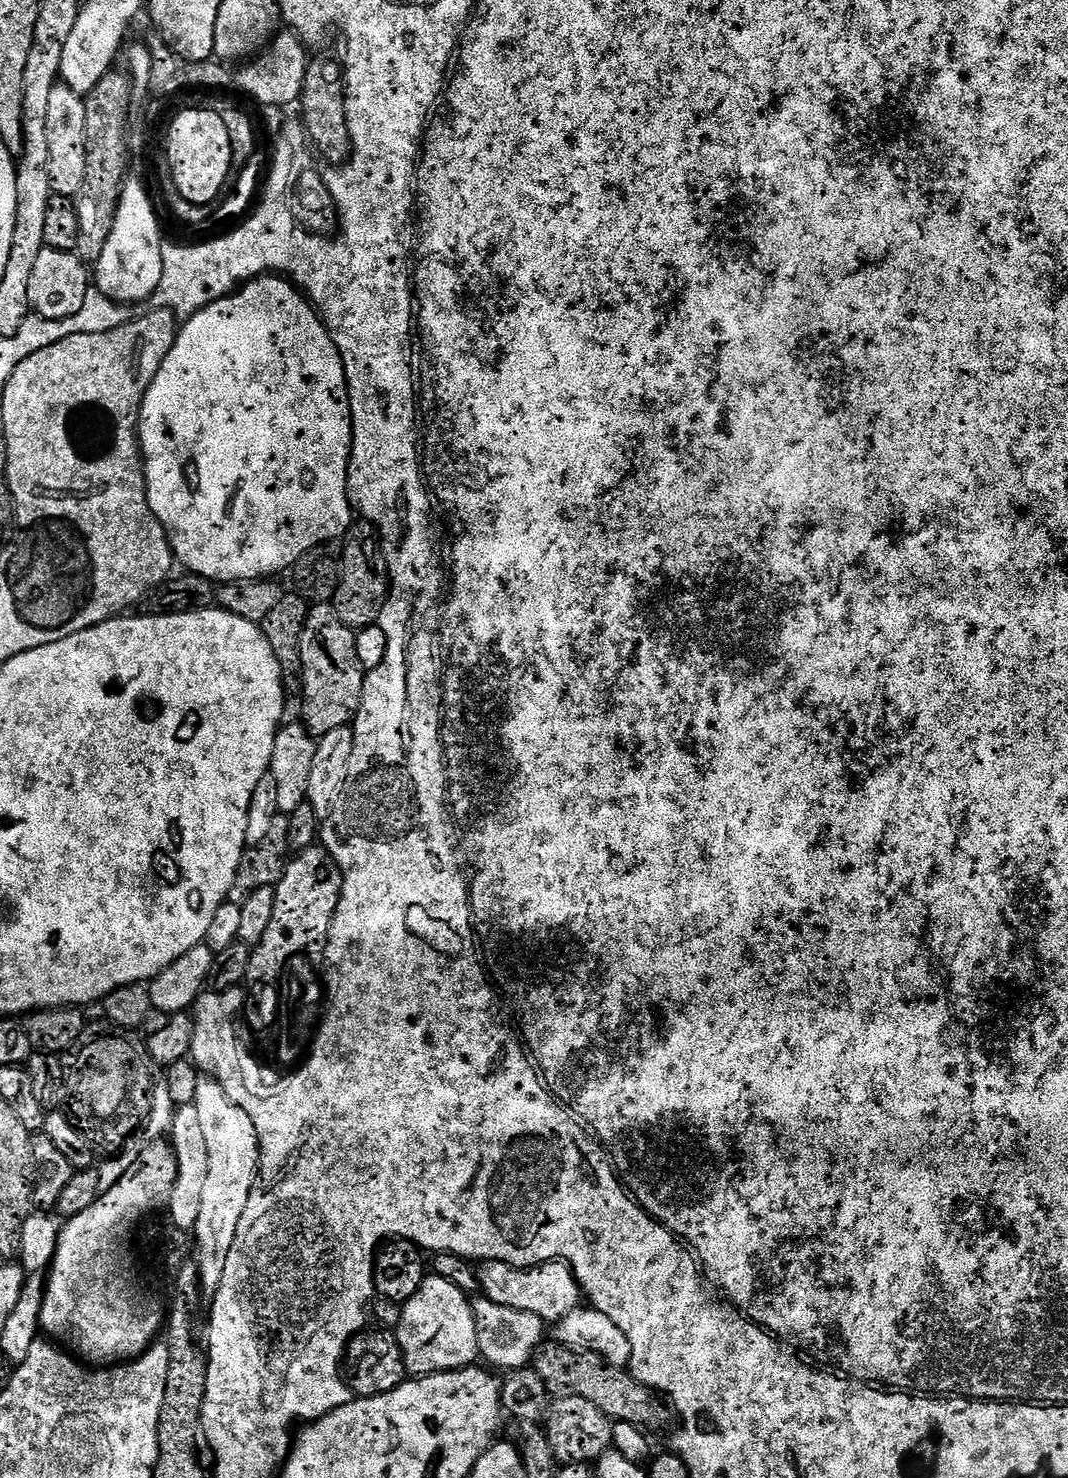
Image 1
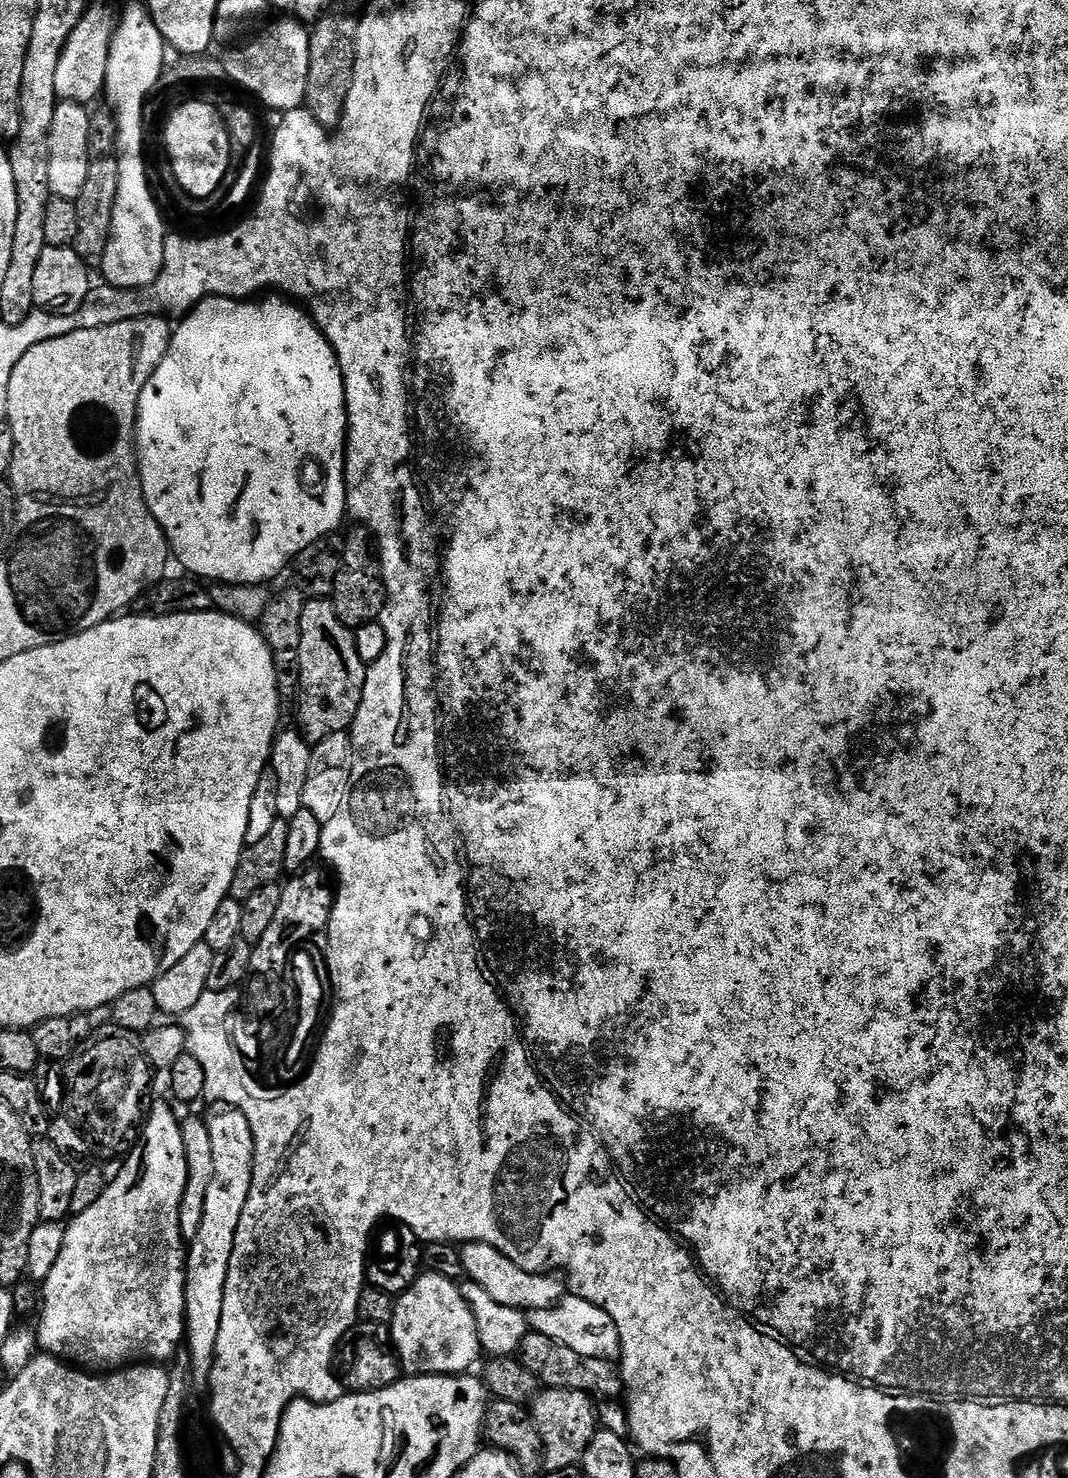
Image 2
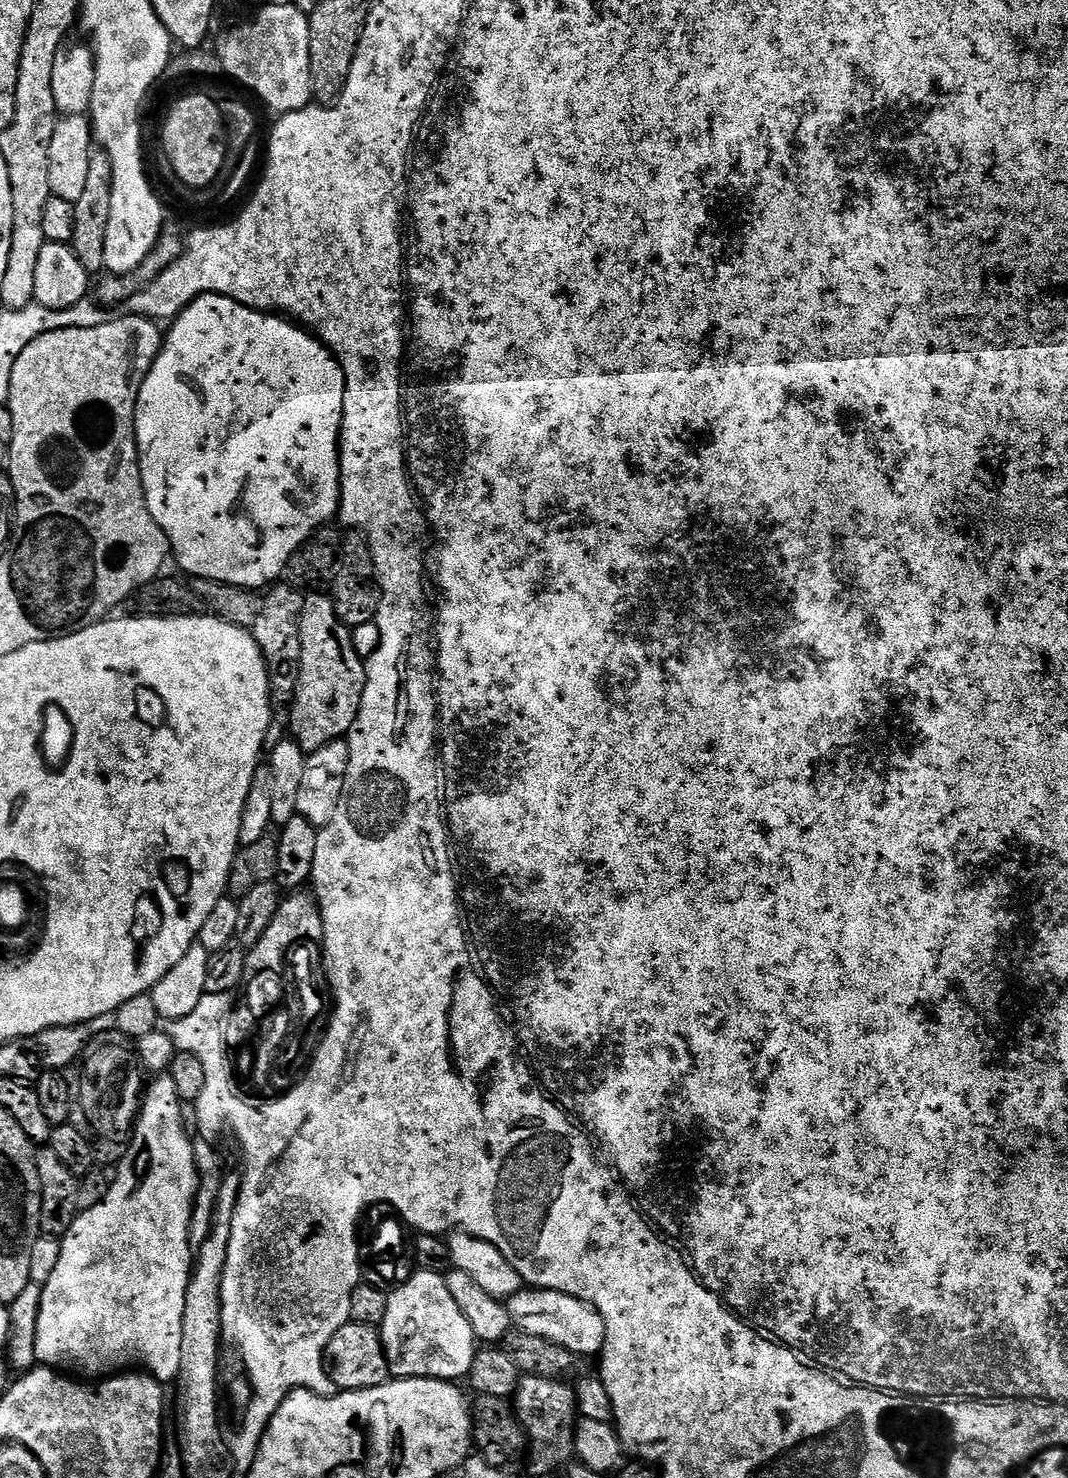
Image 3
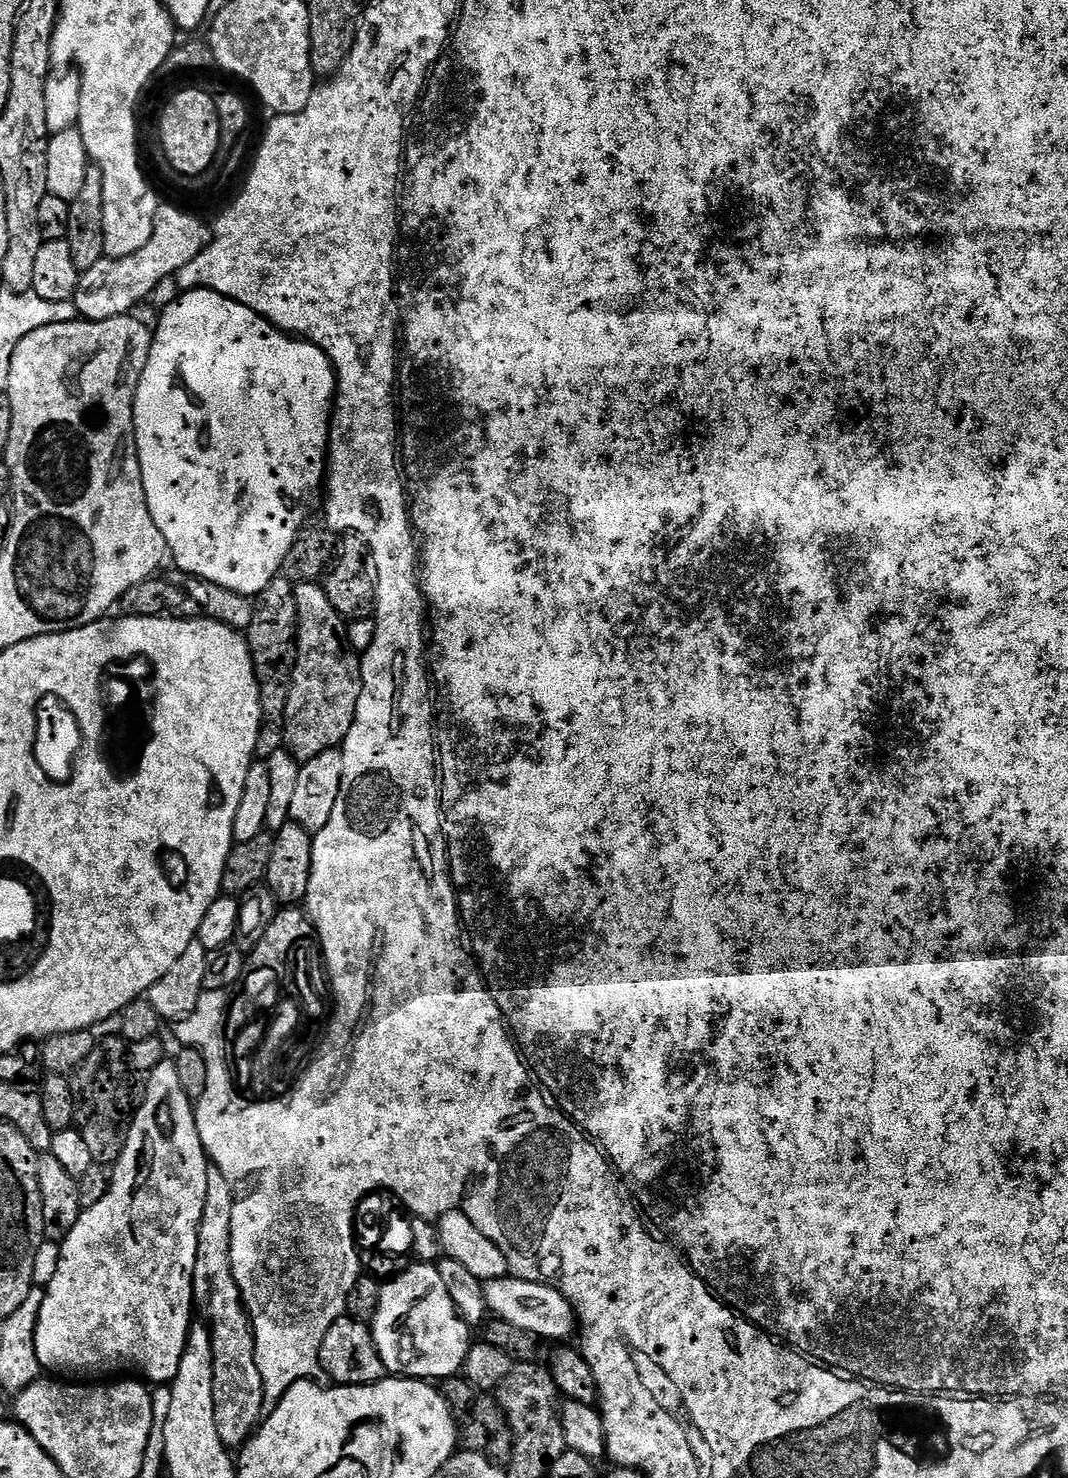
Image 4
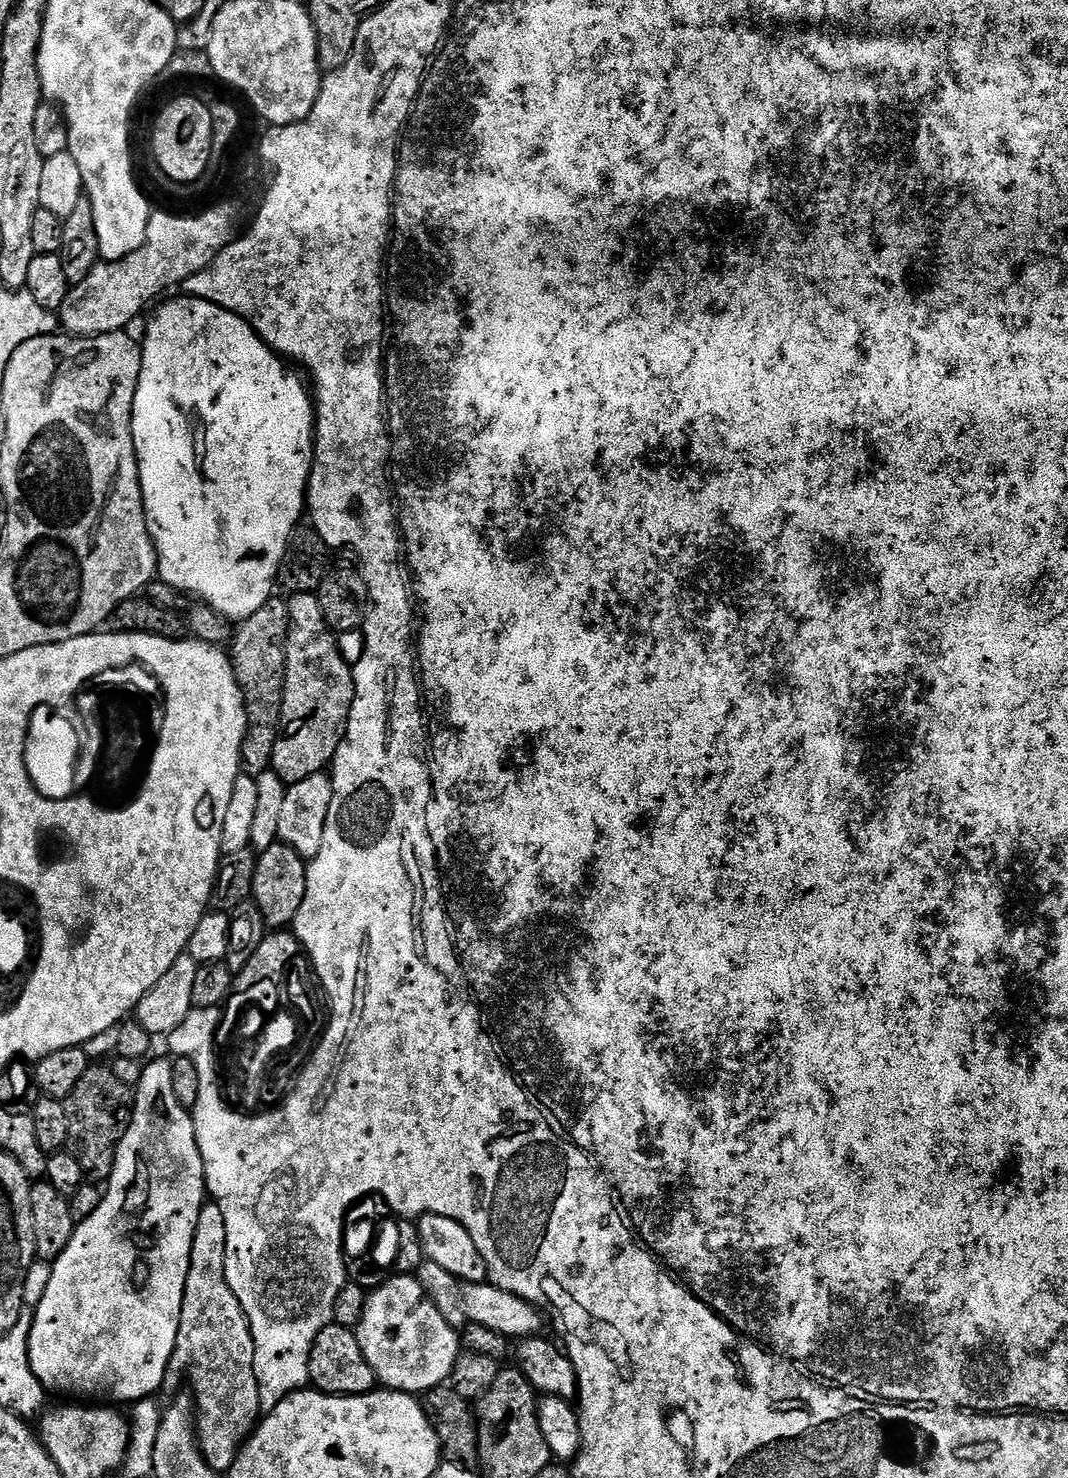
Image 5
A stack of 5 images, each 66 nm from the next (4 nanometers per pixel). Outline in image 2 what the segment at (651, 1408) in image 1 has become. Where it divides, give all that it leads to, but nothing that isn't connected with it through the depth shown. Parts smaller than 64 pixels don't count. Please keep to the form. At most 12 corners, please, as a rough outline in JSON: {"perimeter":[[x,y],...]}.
{"perimeter":[[529,1331],[518,1359],[544,1388],[616,1398],[613,1361]]}

